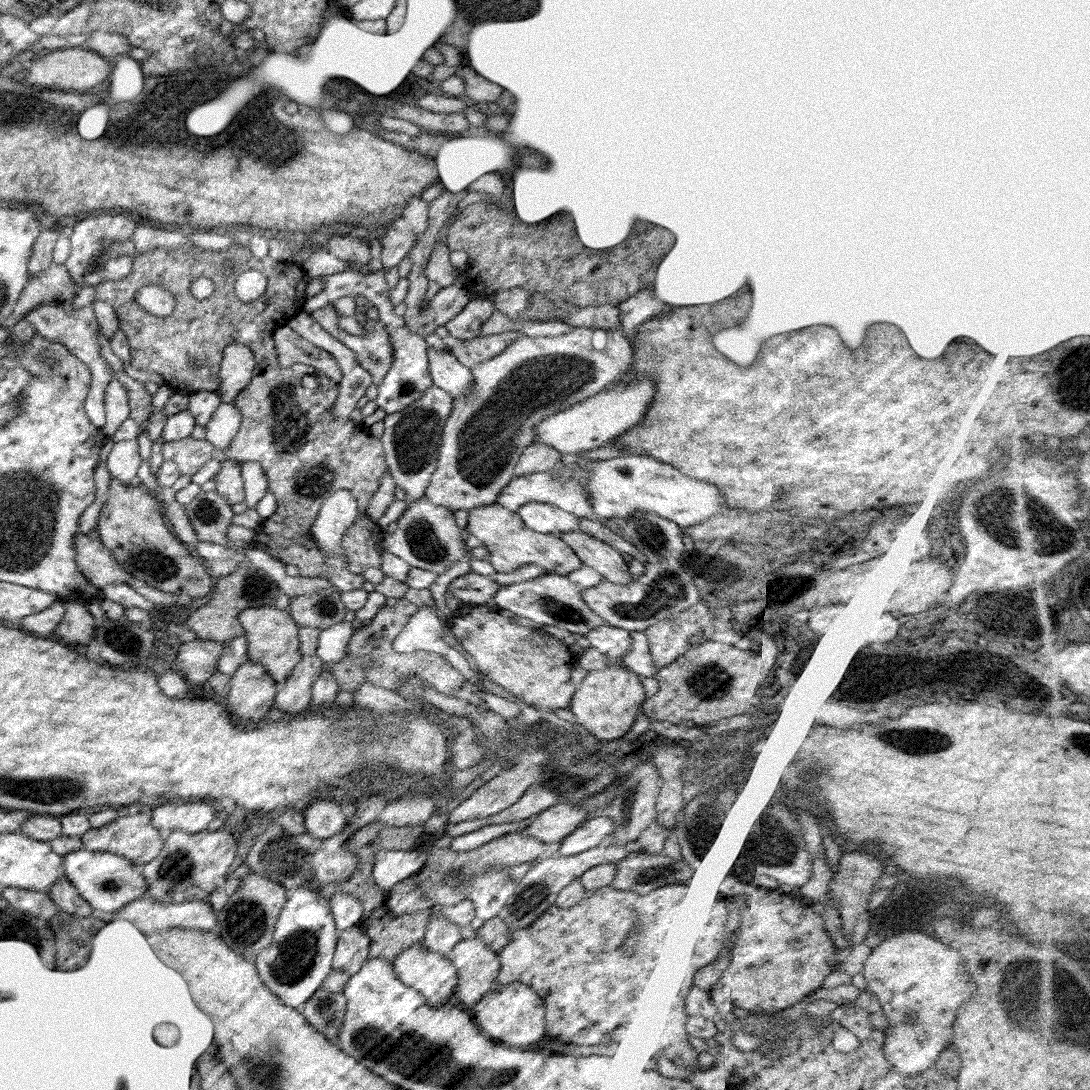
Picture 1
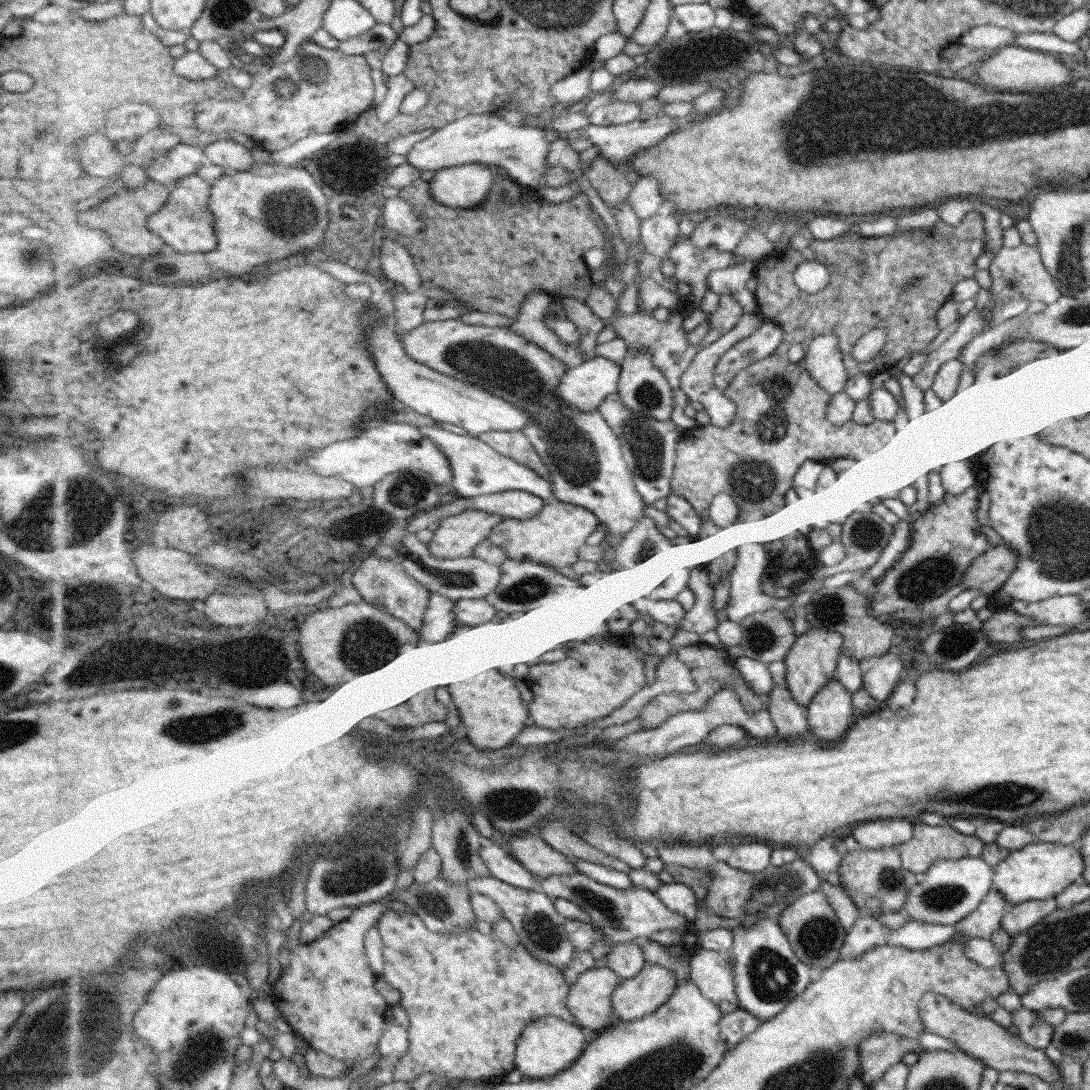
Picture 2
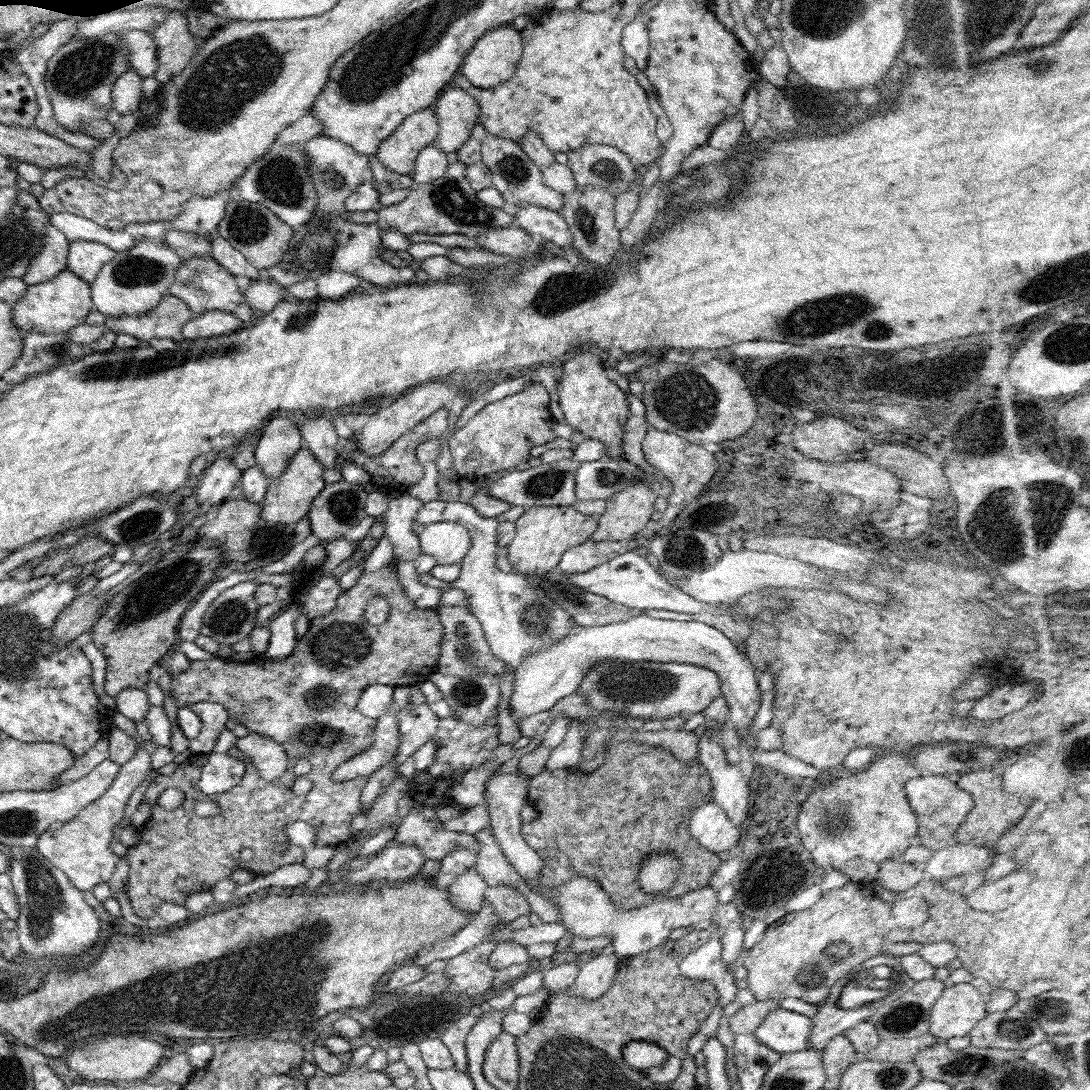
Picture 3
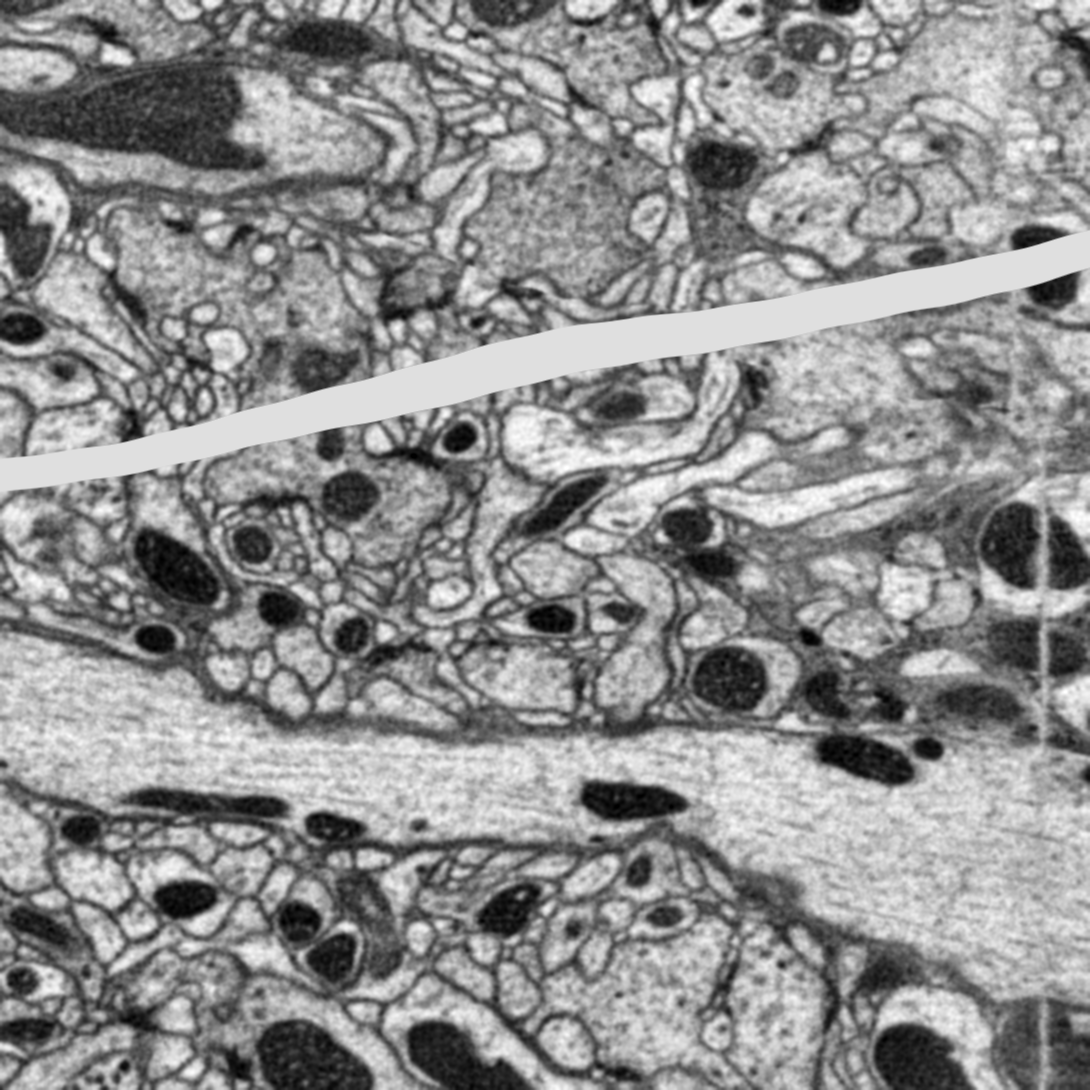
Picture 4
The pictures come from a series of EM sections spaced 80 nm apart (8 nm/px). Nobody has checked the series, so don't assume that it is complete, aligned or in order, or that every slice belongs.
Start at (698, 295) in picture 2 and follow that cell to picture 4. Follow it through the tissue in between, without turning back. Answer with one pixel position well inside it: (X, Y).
(421, 216)

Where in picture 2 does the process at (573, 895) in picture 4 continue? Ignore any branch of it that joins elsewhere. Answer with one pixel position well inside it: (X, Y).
(501, 866)

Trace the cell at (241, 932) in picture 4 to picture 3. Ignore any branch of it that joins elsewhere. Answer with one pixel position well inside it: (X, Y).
(185, 244)

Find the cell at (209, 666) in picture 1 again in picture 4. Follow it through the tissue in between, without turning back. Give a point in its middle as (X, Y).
(229, 672)

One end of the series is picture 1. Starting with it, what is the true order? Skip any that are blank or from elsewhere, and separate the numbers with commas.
1, 2, 3, 4

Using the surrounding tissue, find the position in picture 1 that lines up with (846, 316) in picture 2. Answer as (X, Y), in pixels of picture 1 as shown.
(217, 327)

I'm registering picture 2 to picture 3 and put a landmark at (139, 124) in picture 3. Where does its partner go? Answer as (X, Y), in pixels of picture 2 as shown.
(891, 1053)

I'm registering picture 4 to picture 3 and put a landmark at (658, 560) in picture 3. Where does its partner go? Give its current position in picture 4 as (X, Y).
(658, 525)

